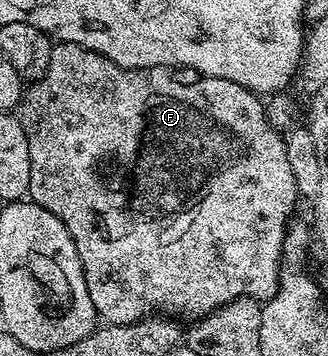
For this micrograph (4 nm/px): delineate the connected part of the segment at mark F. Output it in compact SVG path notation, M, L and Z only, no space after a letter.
M57 42L54 45L53 51L51 52L51 64L47 64L47 72L43 72L43 76L36 79L30 86L33 87L30 90L28 87L22 93L19 103L19 117L25 129L27 148L31 156L31 184L29 185L28 197L35 204L39 204L45 208L47 212L55 215L67 228L71 240L75 242L75 252L79 252L79 260L81 261L83 276L87 284L87 296L91 296L91 304L95 308L98 319L104 320L110 326L118 326L119 324L140 322L160 312L162 315L176 316L178 319L189 318L188 320L196 320L198 318L206 318L212 310L217 310L220 306L228 302L234 302L237 298L268 300L275 296L275 292L281 283L285 234L289 231L289 223L294 217L293 209L296 208L297 202L299 203L299 195L297 185L295 184L295 172L291 172L291 160L288 159L285 138L282 135L277 135L280 134L278 127L270 122L266 103L258 95L247 88L243 88L239 84L235 84L231 80L219 80L218 78L198 76L191 70L182 70L167 66L152 66L146 70L128 70L111 60L107 60L107 56L103 56L99 52L88 50L79 44L71 44L70 42Z

